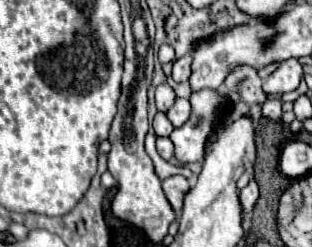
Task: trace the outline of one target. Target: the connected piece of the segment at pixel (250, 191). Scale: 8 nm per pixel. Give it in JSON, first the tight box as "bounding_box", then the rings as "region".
{"bounding_box":[239,179,259,213],"region":[[[251,179],[251,183],[249,183],[245,189],[241,189],[241,193],[239,193],[239,201],[241,201],[243,213],[247,213],[247,211],[251,211],[251,209],[253,209],[253,205],[255,205],[257,197],[259,197],[259,189],[257,189],[255,179]]]}

